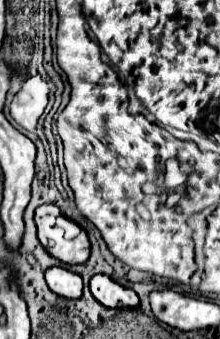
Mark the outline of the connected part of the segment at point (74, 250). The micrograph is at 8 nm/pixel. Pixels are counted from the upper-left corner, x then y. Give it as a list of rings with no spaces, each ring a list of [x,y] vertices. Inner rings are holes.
[[[41,205],[35,211],[35,223],[39,241],[45,251],[67,265],[81,265],[89,259],[91,245],[87,233],[77,231],[75,225],[67,227],[61,219],[61,211],[55,205]]]

